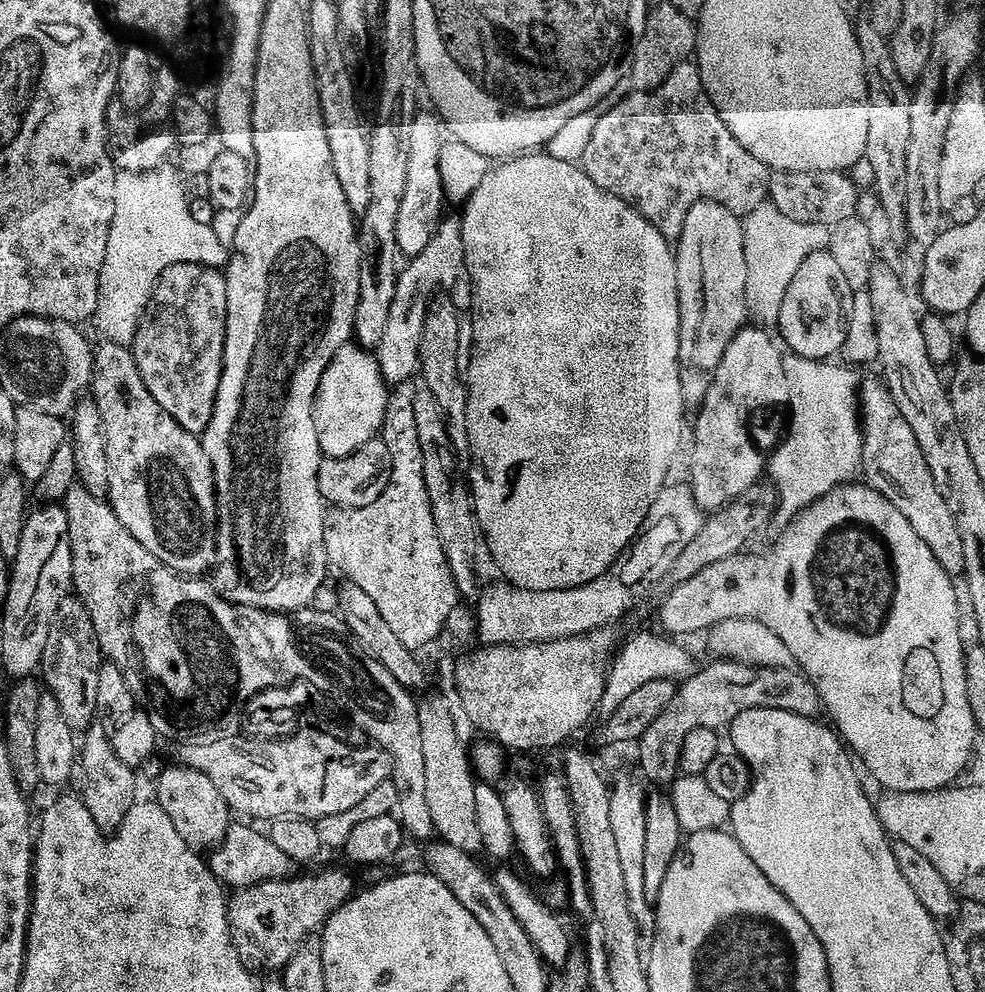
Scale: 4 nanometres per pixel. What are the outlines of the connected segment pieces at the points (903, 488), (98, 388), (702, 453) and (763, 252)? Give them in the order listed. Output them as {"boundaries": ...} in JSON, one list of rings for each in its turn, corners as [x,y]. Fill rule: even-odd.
{"boundaries":[[[[865,383],[859,389],[859,411],[862,413],[862,472],[868,475],[867,483],[878,494],[885,496],[894,507],[914,526],[918,538],[930,546],[930,554],[953,578],[965,575],[963,542],[959,537],[954,516],[946,506],[945,499],[938,494],[937,485],[931,483],[927,460],[915,438],[909,423],[905,423],[902,411],[892,396],[885,396],[883,383]]],[[[107,342],[100,345],[94,352],[90,396],[100,412],[104,436],[104,460],[108,463],[106,496],[122,526],[126,526],[146,550],[151,550],[156,542],[156,516],[150,516],[142,474],[150,470],[203,469],[206,464],[204,445],[199,435],[178,426],[178,422],[158,406],[142,382],[136,359],[127,347]]],[[[745,326],[740,329],[740,333],[738,333],[738,335],[735,336],[735,338],[730,342],[730,346],[726,350],[726,354],[724,355],[722,362],[718,366],[716,375],[712,378],[712,384],[708,388],[706,398],[704,399],[704,401],[702,401],[701,404],[698,405],[697,412],[700,413],[698,413],[696,416],[696,429],[694,429],[693,432],[691,429],[690,432],[690,440],[692,436],[692,478],[690,478],[690,485],[693,490],[693,496],[696,499],[696,504],[704,514],[719,512],[720,509],[725,508],[726,505],[733,504],[736,499],[738,499],[742,494],[746,492],[746,490],[750,490],[755,484],[761,483],[762,477],[765,475],[766,456],[765,454],[763,456],[763,454],[760,453],[758,449],[756,449],[756,444],[754,441],[752,441],[753,433],[744,424],[744,416],[748,416],[748,412],[752,412],[752,408],[756,408],[756,404],[776,404],[778,406],[784,406],[789,403],[789,380],[787,378],[785,370],[785,353],[782,351],[781,345],[777,343],[775,339],[773,339],[774,341],[772,341],[771,338],[768,337],[764,332],[767,331],[764,331],[763,329],[760,329],[756,326]]],[[[783,211],[772,212],[772,230],[756,230],[758,216],[745,217],[743,221],[743,246],[746,248],[746,298],[751,319],[757,325],[779,325],[780,310],[786,296],[788,283],[794,278],[796,264],[788,252],[827,251],[829,246],[829,230],[825,225],[814,223],[798,223]],[[784,252],[784,253],[780,253]],[[757,320],[757,321],[756,321]]]]}

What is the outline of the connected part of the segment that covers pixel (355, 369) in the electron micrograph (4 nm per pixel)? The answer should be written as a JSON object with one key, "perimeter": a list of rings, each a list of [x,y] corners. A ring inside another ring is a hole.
{"perimeter":[[[355,342],[336,349],[326,374],[322,374],[316,408],[312,411],[321,453],[330,459],[344,459],[377,439],[383,433],[384,419],[390,411],[388,391],[390,385],[384,380],[377,357],[369,349]]]}

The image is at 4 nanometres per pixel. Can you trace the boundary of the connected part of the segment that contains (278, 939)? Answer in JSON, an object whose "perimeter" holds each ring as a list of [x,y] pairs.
{"perimeter":[[[324,872],[321,876],[314,877],[313,880],[289,878],[287,880],[267,881],[265,884],[253,886],[253,888],[239,889],[231,897],[228,906],[228,925],[232,927],[232,940],[240,949],[241,957],[253,969],[269,968],[272,972],[278,971],[277,973],[287,969],[293,963],[297,953],[301,951],[300,943],[311,932],[319,933],[328,923],[329,916],[336,909],[341,908],[343,904],[348,903],[352,890],[341,878],[342,876],[338,872]]]}

